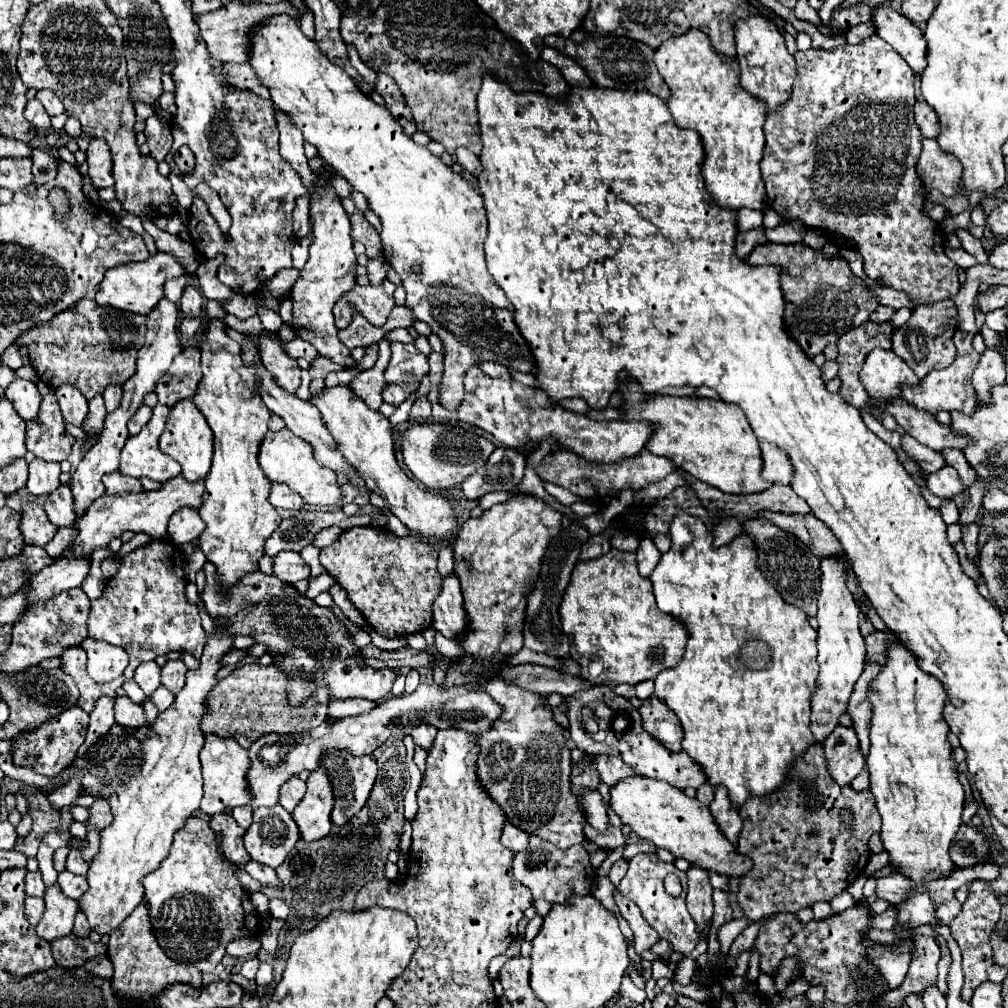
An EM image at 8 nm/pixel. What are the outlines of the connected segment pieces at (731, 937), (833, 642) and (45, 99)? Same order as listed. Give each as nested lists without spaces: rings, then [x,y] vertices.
[[[738,918],[738,920],[730,920],[724,926],[718,928],[718,942],[720,942],[720,954],[728,954],[732,942],[742,934],[742,930],[746,926],[750,926],[752,922],[748,918]]]
[[[846,556],[844,558],[822,558],[822,592],[818,598],[818,614],[816,620],[820,624],[818,628],[818,664],[820,672],[816,678],[816,692],[812,692],[812,718],[810,718],[810,730],[816,736],[816,740],[822,744],[826,736],[840,724],[840,716],[848,708],[848,700],[852,696],[852,688],[860,674],[864,672],[866,664],[866,646],[864,638],[858,630],[860,622],[860,610],[846,588],[846,570],[848,566]]]
[[[38,90],[38,94],[36,94],[36,98],[44,104],[44,108],[46,108],[46,112],[50,114],[50,116],[56,116],[56,114],[62,114],[64,112],[64,106],[62,106],[62,102],[58,100],[58,96],[52,92],[52,90]]]

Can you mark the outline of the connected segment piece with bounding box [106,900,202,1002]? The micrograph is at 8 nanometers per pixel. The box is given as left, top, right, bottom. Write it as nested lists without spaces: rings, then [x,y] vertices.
[[[144,900],[136,906],[132,916],[128,916],[128,920],[124,920],[120,928],[116,928],[116,932],[110,932],[106,956],[114,964],[114,978],[112,978],[114,990],[130,1000],[148,1002],[150,996],[160,994],[160,990],[166,984],[174,984],[174,982],[184,982],[194,988],[202,986],[202,974],[198,968],[176,964],[168,956],[164,956],[164,950],[158,946],[156,936],[152,932],[152,926],[148,920],[148,908],[144,908]]]

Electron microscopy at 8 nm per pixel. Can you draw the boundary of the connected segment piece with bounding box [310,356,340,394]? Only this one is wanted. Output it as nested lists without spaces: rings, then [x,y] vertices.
[[[316,356],[312,360],[312,366],[310,366],[310,376],[312,376],[312,384],[310,384],[310,392],[316,394],[324,388],[324,378],[330,374],[330,372],[336,372],[340,368],[340,364],[332,362],[330,358],[326,360],[324,356]]]

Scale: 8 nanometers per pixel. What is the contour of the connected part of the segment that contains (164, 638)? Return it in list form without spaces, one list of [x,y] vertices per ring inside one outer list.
[[[152,540],[120,558],[118,572],[106,582],[102,596],[90,606],[88,634],[122,646],[128,652],[130,666],[120,676],[120,686],[134,678],[136,666],[170,650],[186,650],[200,658],[206,644],[206,632],[200,622],[198,606],[190,604],[186,598],[182,552],[166,540]]]

